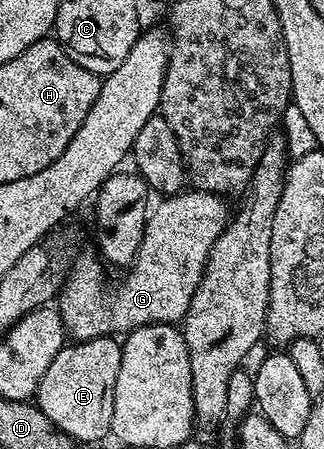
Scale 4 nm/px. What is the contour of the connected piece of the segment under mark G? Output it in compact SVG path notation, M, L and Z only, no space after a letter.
M187 190L160 199L156 208L150 209L147 225L143 228L143 241L131 267L122 273L123 280L110 284L103 277L105 264L98 255L79 256L73 260L73 267L67 274L66 281L57 297L57 311L63 319L64 333L72 341L92 340L98 336L126 334L133 328L146 324L178 325L189 310L189 302L197 290L207 268L207 259L213 250L213 242L223 233L229 219L229 208L222 195L214 192Z

